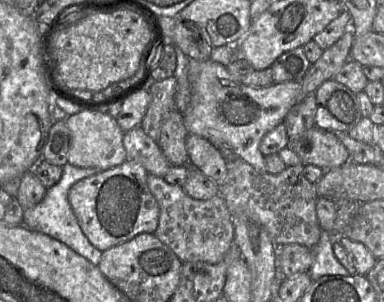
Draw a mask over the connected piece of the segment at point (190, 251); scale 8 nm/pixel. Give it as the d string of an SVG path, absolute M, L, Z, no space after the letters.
M148 174L148 186L159 205L159 223L155 236L184 262L216 264L234 244L232 214L220 194L208 200L190 197L182 186L172 185L163 177Z

